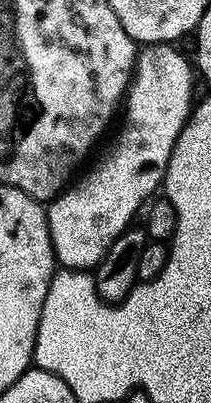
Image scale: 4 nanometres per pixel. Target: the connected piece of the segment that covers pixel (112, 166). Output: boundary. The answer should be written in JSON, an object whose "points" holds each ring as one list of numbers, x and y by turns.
{"points":[[158,43,145,46,137,54,132,81,128,84,126,102,122,107,124,132,117,137,112,152,93,171,86,172,80,180,77,178,47,204,52,252,61,268,73,271,95,269,112,242,130,227,131,219,139,213,140,206,142,211,161,190,170,153,194,106,194,67,189,56,187,59,176,49,167,43]]}

